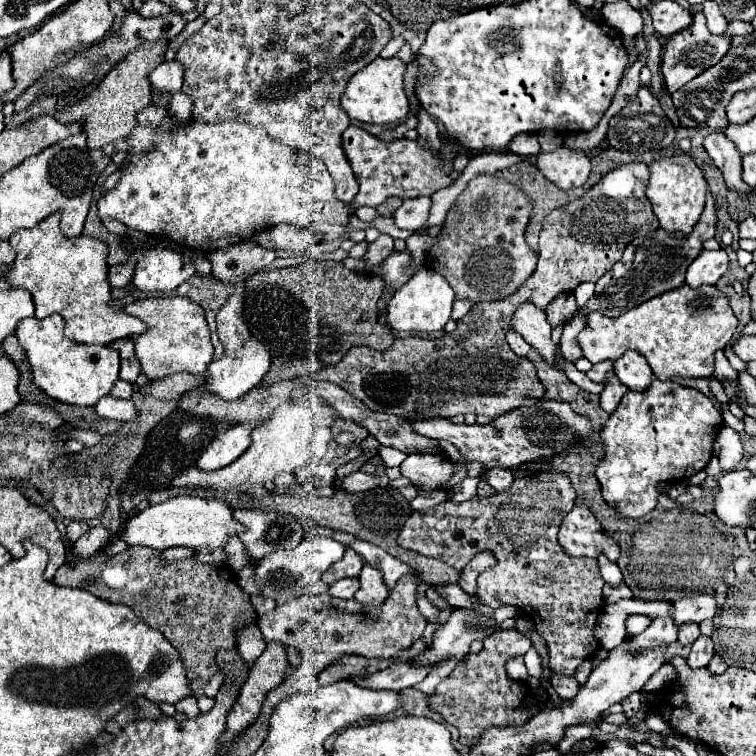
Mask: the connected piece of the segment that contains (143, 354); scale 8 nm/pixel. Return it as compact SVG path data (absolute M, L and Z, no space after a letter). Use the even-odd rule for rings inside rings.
M183 296L147 298L147 300L135 300L123 310L147 324L147 330L143 334L135 334L135 338L131 340L135 342L135 354L139 358L141 372L149 380L165 378L177 372L201 374L205 378L209 376L207 364L213 358L213 344L211 344L205 312L199 304Z

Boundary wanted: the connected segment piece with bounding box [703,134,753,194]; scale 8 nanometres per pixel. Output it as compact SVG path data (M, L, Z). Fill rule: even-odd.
M709 134L703 146L711 156L713 164L723 172L727 188L741 194L751 194L753 188L749 188L741 180L741 154L737 152L737 146L725 134Z

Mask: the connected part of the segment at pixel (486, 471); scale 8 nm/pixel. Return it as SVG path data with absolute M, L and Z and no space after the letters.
M493 466L493 468L483 468L483 478L487 478L487 482L495 490L503 490L503 488L509 488L509 484L513 482L513 472L511 468Z

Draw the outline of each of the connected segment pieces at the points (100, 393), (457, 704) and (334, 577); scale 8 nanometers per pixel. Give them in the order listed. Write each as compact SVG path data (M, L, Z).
M51 314L45 320L25 318L17 324L15 336L31 364L33 384L55 400L77 406L95 406L97 400L107 396L119 380L119 352L111 346L75 344L65 338L63 318L59 314Z
M515 628L497 630L485 638L485 648L479 654L469 654L461 660L429 696L429 706L439 712L447 724L459 730L461 744L473 746L473 742L477 742L477 734L485 730L485 726L519 726L539 712L537 700L527 682L513 680L505 672L505 664L511 658L523 656L529 648L529 638Z
M347 548L347 550L345 550L345 556L343 556L339 562L331 564L331 566L321 574L321 580L323 580L325 584L333 584L333 582L337 582L337 580L341 580L341 578L359 576L359 572L361 572L363 566L365 566L365 560L363 560L353 548Z

